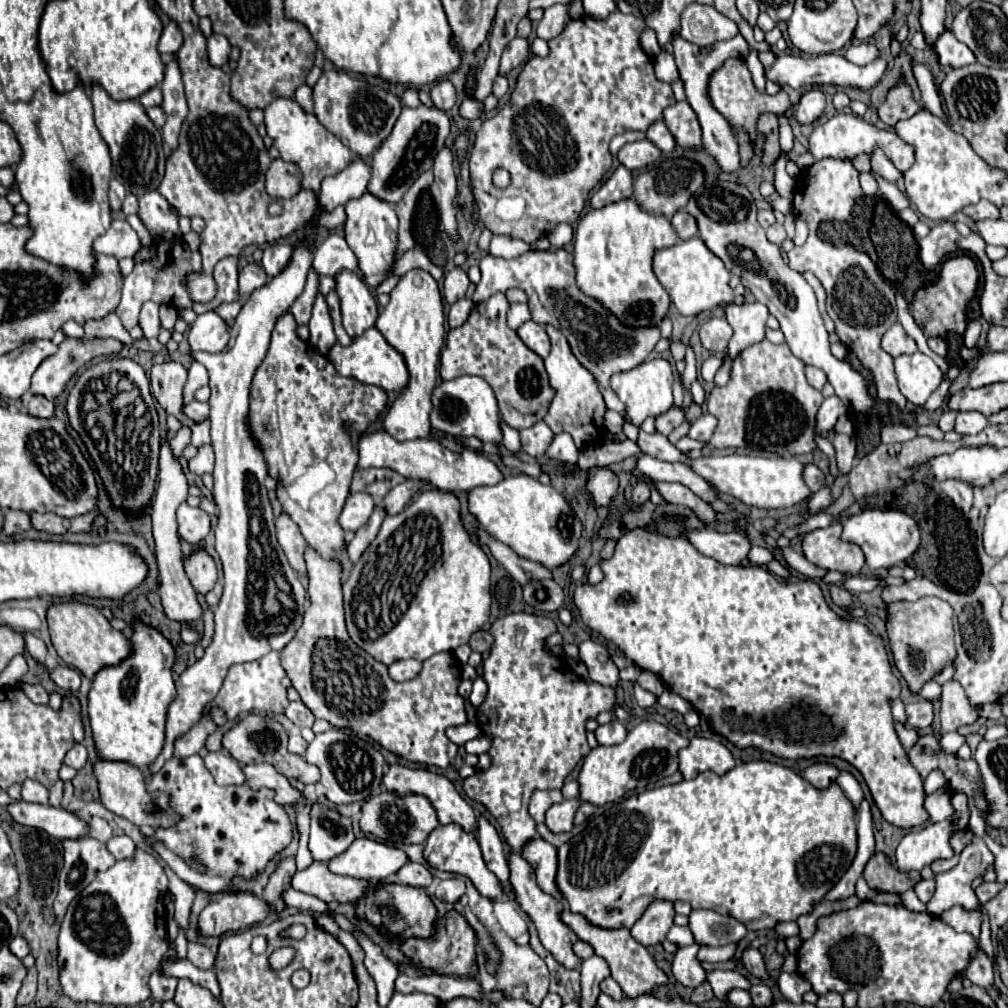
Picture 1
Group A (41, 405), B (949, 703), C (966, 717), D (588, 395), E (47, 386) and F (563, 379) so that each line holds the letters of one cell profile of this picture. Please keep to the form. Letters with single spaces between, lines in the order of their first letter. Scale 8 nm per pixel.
A
B C
D F
E

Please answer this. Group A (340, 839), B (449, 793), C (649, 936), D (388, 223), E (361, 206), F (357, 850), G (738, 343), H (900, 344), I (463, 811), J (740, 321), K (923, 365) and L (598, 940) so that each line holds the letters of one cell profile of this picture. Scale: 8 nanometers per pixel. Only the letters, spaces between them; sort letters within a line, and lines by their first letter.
A
B I
C
D E
F
G J
H
K
L

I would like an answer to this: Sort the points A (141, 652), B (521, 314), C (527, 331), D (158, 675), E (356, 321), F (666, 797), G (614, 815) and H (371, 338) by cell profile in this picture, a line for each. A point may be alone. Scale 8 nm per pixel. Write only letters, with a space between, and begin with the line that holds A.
A D
B
C
E
F G
H

